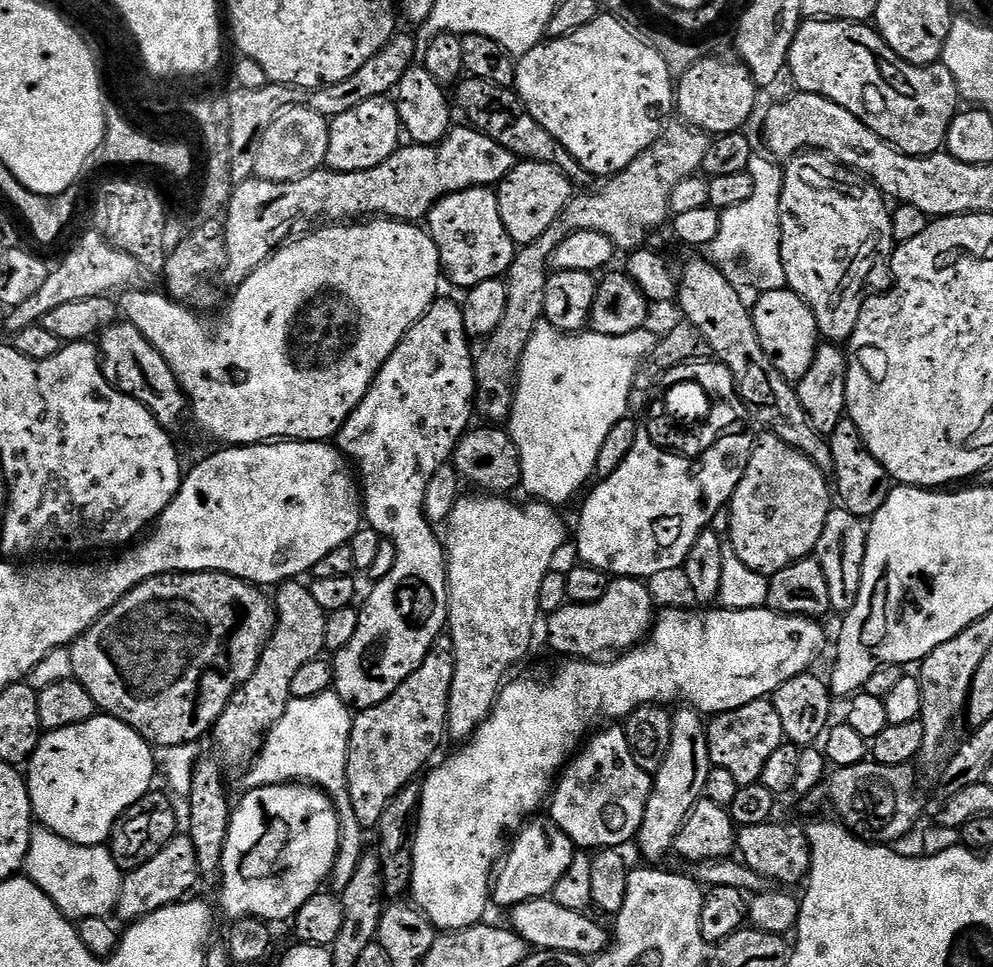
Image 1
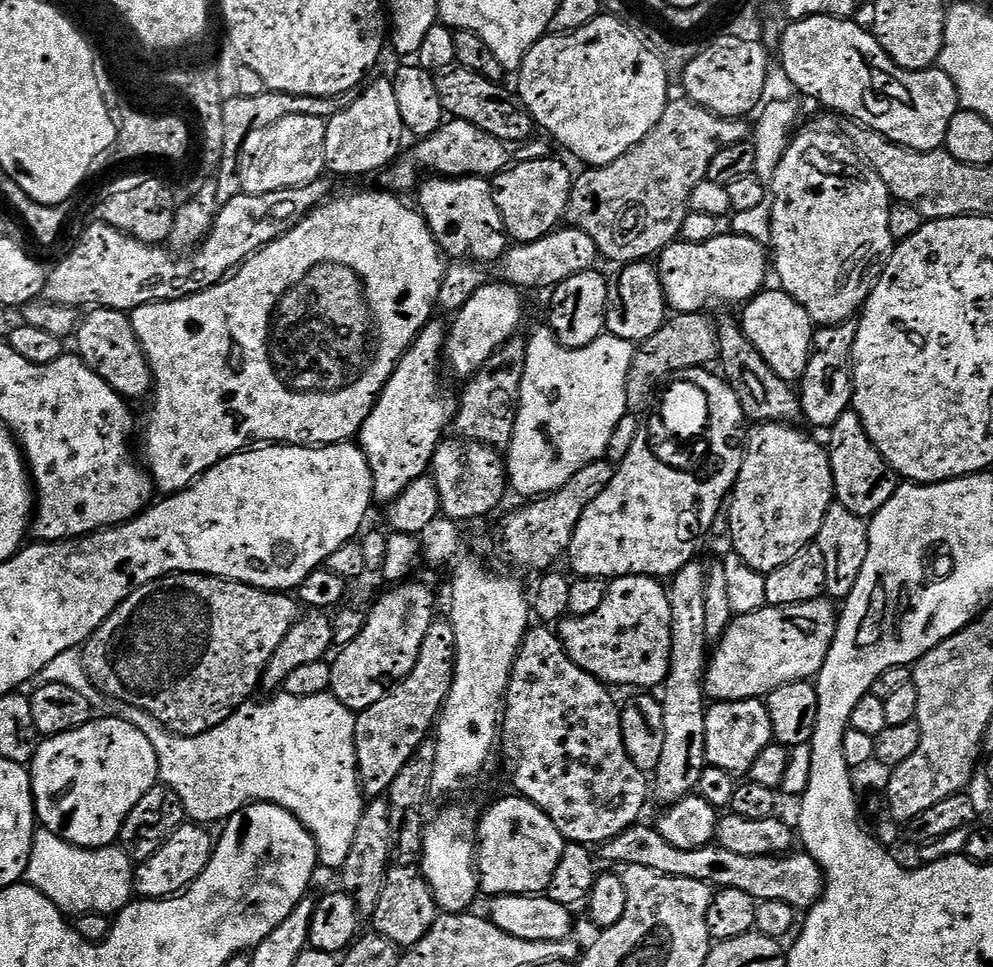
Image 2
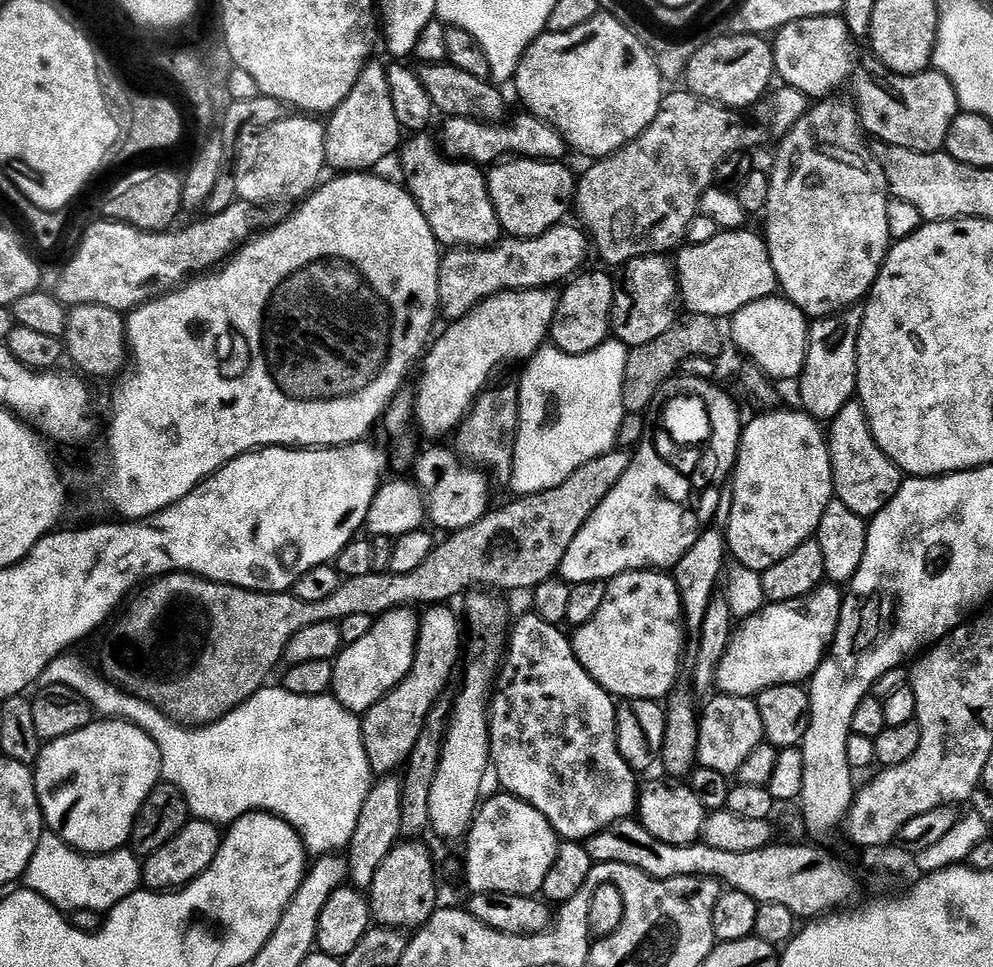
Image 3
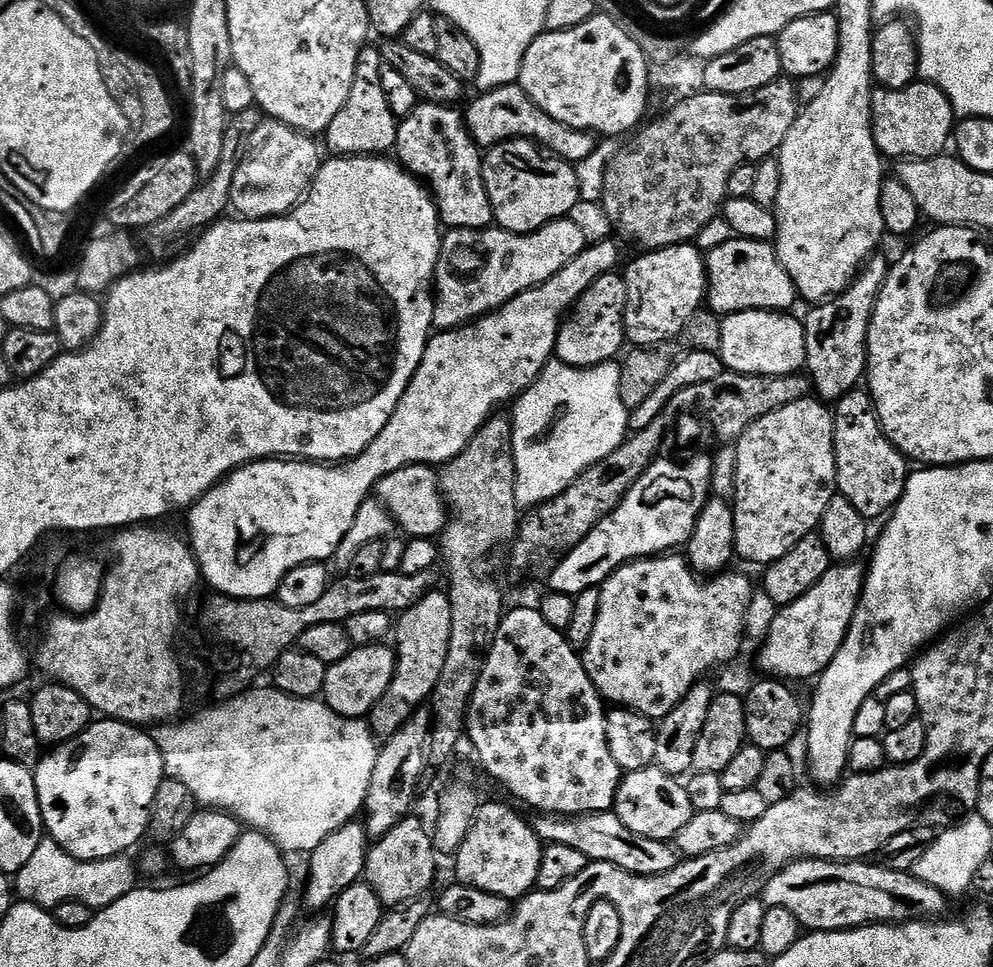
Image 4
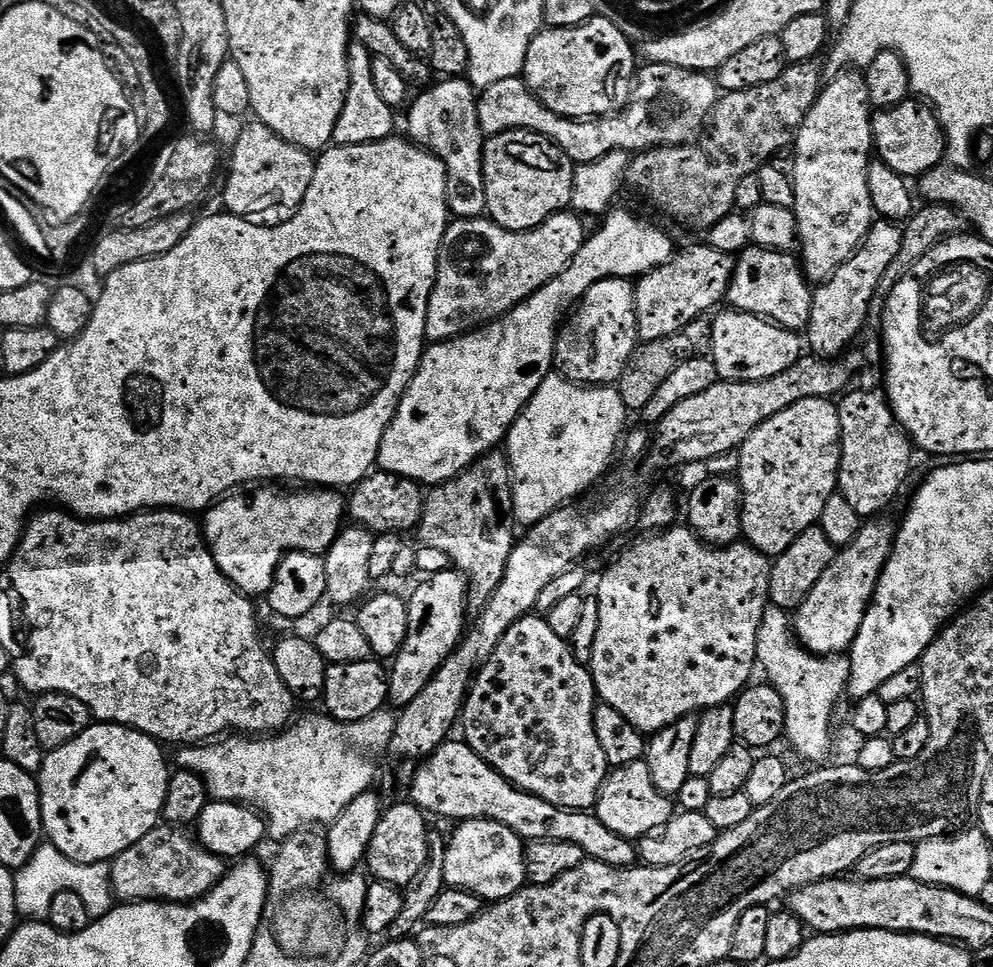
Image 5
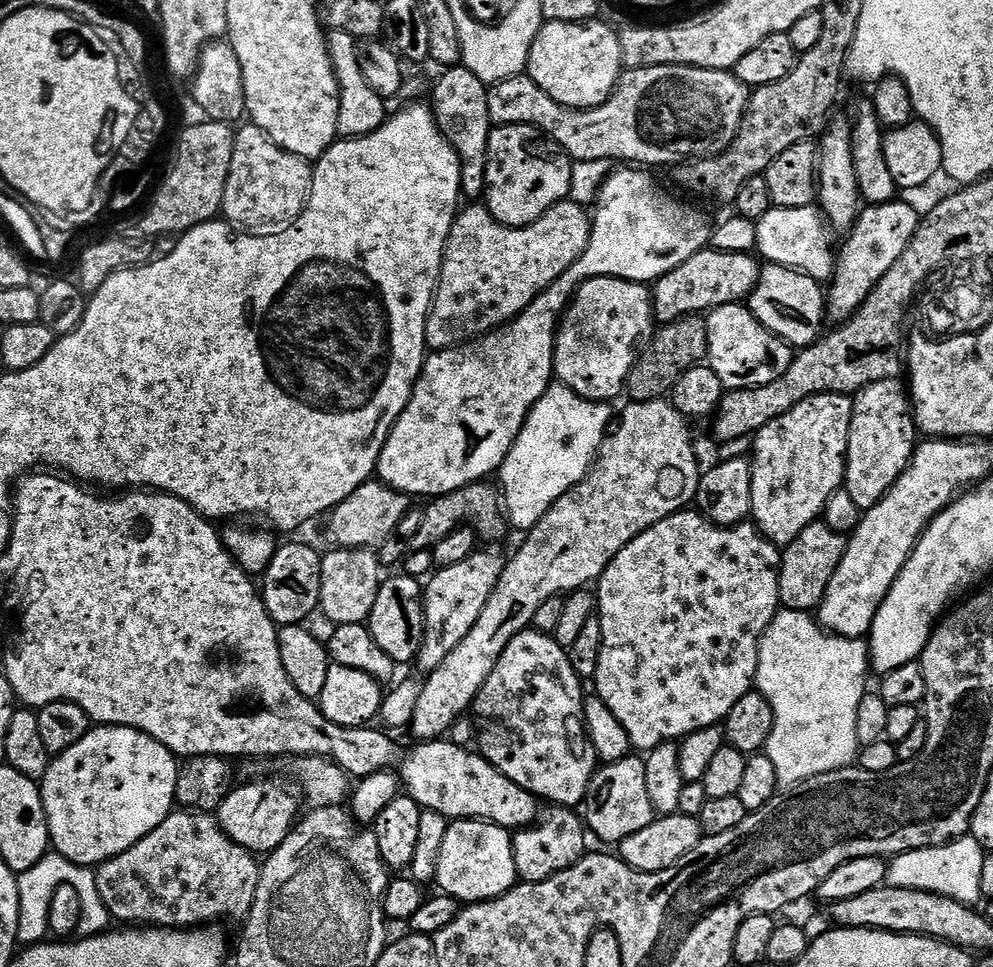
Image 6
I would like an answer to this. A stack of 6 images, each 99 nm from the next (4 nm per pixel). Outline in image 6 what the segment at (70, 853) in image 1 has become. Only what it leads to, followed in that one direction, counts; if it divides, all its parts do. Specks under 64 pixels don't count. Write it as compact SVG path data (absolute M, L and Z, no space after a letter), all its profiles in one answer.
M52 850L48 855L35 863L30 870L26 870L17 875L19 892L19 920L18 920L18 940L22 946L31 946L41 943L49 933L48 916L50 899L54 896L54 891L58 886L68 884L78 890L78 898L82 898L82 922L80 923L79 935L98 936L101 932L109 931L110 917L102 898L98 894L96 885L96 873L91 867L75 864Z

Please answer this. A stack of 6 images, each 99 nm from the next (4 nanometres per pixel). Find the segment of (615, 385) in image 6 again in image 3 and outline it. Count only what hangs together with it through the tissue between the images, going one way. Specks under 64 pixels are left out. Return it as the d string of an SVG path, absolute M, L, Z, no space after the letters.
M581 271L560 292L560 301L552 319L551 343L566 354L586 354L602 346L612 332L612 307L617 281L611 280L604 272L588 271Z

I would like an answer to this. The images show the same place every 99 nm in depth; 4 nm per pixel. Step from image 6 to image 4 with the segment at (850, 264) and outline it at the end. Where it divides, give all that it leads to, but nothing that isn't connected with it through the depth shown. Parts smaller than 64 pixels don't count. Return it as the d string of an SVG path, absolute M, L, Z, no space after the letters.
M876 254L869 259L868 263L860 269L858 275L852 279L852 284L844 292L830 300L817 303L808 312L808 316L803 317L804 333L806 334L806 375L814 389L815 395L824 402L835 402L841 400L847 392L857 391L856 384L865 379L868 366L868 331L870 330L870 318L874 306L878 302L878 294L888 277L890 260Z

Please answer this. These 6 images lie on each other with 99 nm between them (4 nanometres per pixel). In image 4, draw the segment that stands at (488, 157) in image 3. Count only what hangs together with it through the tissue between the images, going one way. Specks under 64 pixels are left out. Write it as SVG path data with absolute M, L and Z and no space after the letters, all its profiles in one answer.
M519 83L491 88L489 92L480 92L477 97L469 108L463 109L463 113L472 140L481 149L490 149L507 140L534 140L553 156L573 166L580 166L583 160L590 159L596 152L598 140L593 133L571 128L550 118L550 114L538 107L526 94L526 90L520 88Z

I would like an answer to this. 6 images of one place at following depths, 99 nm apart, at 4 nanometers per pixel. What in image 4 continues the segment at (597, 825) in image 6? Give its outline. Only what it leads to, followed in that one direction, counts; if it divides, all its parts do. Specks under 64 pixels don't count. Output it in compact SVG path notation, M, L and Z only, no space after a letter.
M655 766L634 770L621 779L614 811L622 826L634 834L665 842L675 841L682 826L686 826L694 814L690 806L690 794L686 794L684 784Z

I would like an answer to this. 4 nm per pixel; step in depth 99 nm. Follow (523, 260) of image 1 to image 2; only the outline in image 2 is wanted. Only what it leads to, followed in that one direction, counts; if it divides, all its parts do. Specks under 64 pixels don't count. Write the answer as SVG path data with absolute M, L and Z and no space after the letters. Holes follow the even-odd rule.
M669 99L662 118L658 118L658 126L654 126L654 130L650 130L650 134L646 134L646 138L638 142L638 146L606 166L585 167L584 173L573 179L566 213L567 223L572 226L586 226L601 257L605 261L613 260L616 266L659 257L663 248L676 243L680 239L682 222L686 222L692 206L694 186L708 178L710 161L714 154L718 154L718 150L726 146L742 144L749 139L750 124L747 119L731 120L725 116L715 116L690 99L679 99ZM513 338L495 352L480 368L458 396L458 411L454 421L457 437L489 444L492 448L507 449L514 438L514 426L520 409L522 374L526 370L527 339Z

